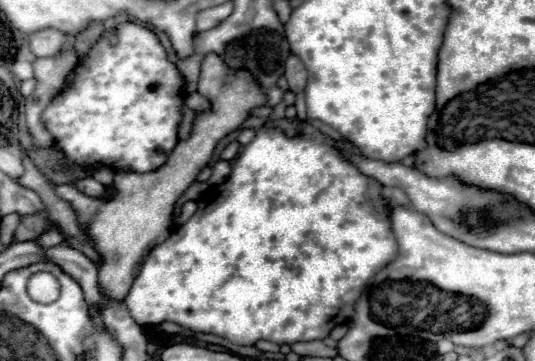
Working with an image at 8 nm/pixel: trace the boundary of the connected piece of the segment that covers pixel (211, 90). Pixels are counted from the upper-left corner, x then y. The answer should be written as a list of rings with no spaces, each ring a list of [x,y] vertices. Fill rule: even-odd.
[[[206,54],[206,58],[202,60],[198,92],[208,98],[210,110],[196,114],[190,136],[186,140],[178,140],[178,144],[172,152],[168,152],[166,162],[160,168],[152,172],[116,170],[116,192],[108,200],[90,198],[74,186],[54,186],[56,194],[74,206],[80,224],[88,230],[88,236],[94,240],[96,250],[102,256],[100,286],[114,300],[126,298],[148,252],[170,236],[174,226],[174,204],[180,198],[180,194],[196,180],[198,172],[210,162],[216,144],[230,132],[238,130],[254,108],[266,104],[266,92],[258,84],[256,76],[248,70],[228,68],[218,54]]]

